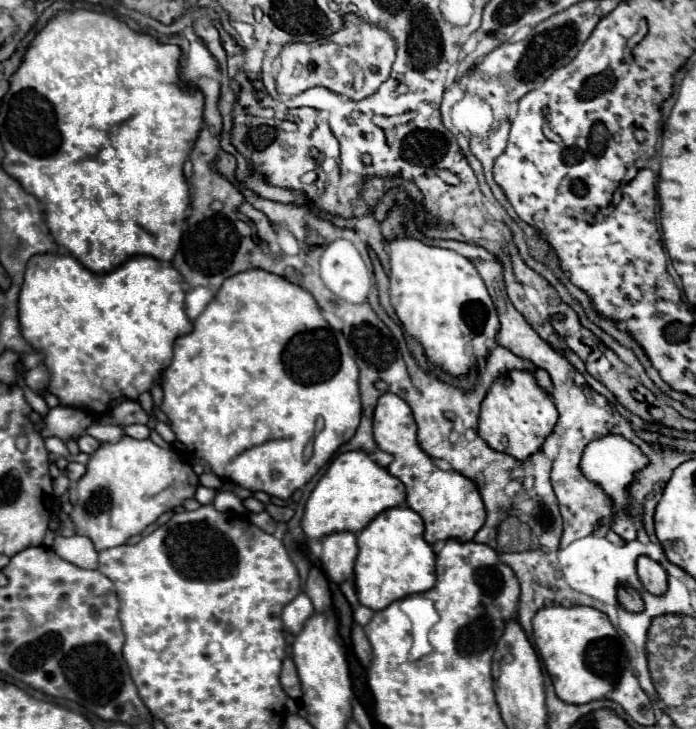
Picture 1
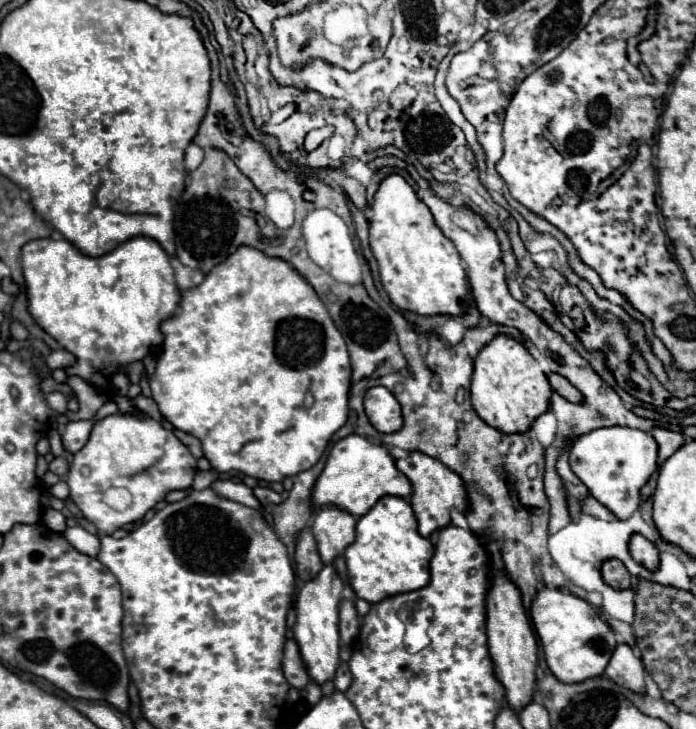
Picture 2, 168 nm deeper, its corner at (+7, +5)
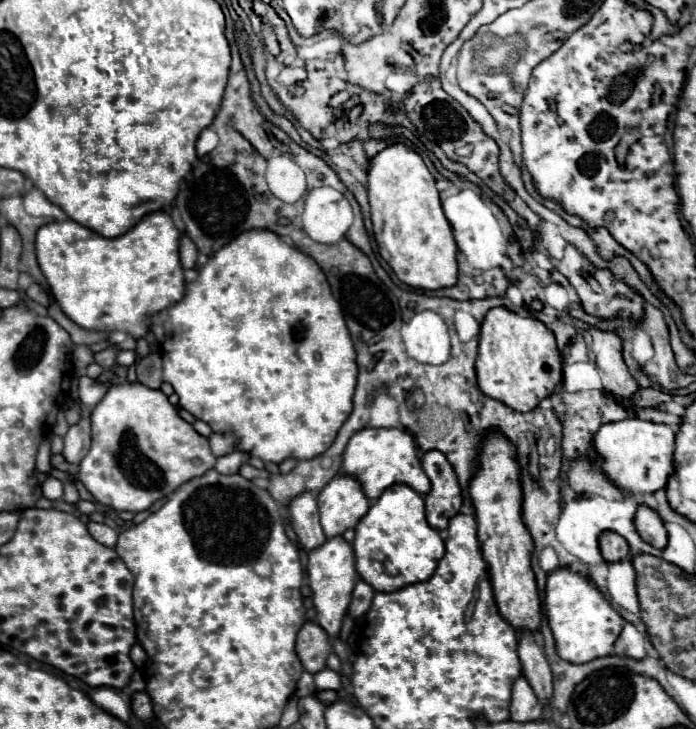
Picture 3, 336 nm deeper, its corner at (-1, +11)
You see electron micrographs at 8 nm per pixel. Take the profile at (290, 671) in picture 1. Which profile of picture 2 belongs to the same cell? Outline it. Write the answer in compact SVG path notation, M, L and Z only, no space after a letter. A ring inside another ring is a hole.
M289 639L285 643L285 655L283 655L283 675L287 679L287 683L299 691L303 691L309 683L309 677L307 677L307 671L301 663L301 657L299 657L299 649L297 649L297 643L293 639Z

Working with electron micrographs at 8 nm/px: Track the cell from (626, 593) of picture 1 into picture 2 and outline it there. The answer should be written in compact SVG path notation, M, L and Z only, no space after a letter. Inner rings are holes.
M619 559L605 561L601 567L601 573L603 573L603 581L607 585L611 585L613 589L631 589L633 587L633 579Z

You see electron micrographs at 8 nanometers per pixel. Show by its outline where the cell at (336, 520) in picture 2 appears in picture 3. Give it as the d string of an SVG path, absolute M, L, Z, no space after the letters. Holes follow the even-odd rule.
M337 473L317 495L321 527L327 537L343 535L359 523L359 517L367 513L369 499L363 493L357 477Z

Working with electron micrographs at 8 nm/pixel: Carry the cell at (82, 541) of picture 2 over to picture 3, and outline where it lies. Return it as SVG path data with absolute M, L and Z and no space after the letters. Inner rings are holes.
M87 523L87 527L89 527L89 533L99 541L99 543L103 543L105 547L115 547L117 545L117 533L111 529L111 527L107 527L105 523Z

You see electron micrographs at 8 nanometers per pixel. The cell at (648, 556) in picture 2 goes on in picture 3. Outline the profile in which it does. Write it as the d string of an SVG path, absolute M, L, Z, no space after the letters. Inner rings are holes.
M639 505L639 507L637 507L635 527L637 527L637 533L639 533L647 543L651 543L653 547L663 549L663 547L667 545L665 525L663 525L659 513L653 511L651 507L647 507L647 505Z

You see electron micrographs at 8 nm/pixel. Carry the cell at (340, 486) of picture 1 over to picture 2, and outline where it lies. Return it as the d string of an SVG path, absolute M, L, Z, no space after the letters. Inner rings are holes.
M349 435L331 447L327 463L313 487L311 505L313 509L333 505L355 517L361 517L385 495L409 497L409 479L395 467L395 459L387 453L387 447L373 445L361 435Z

